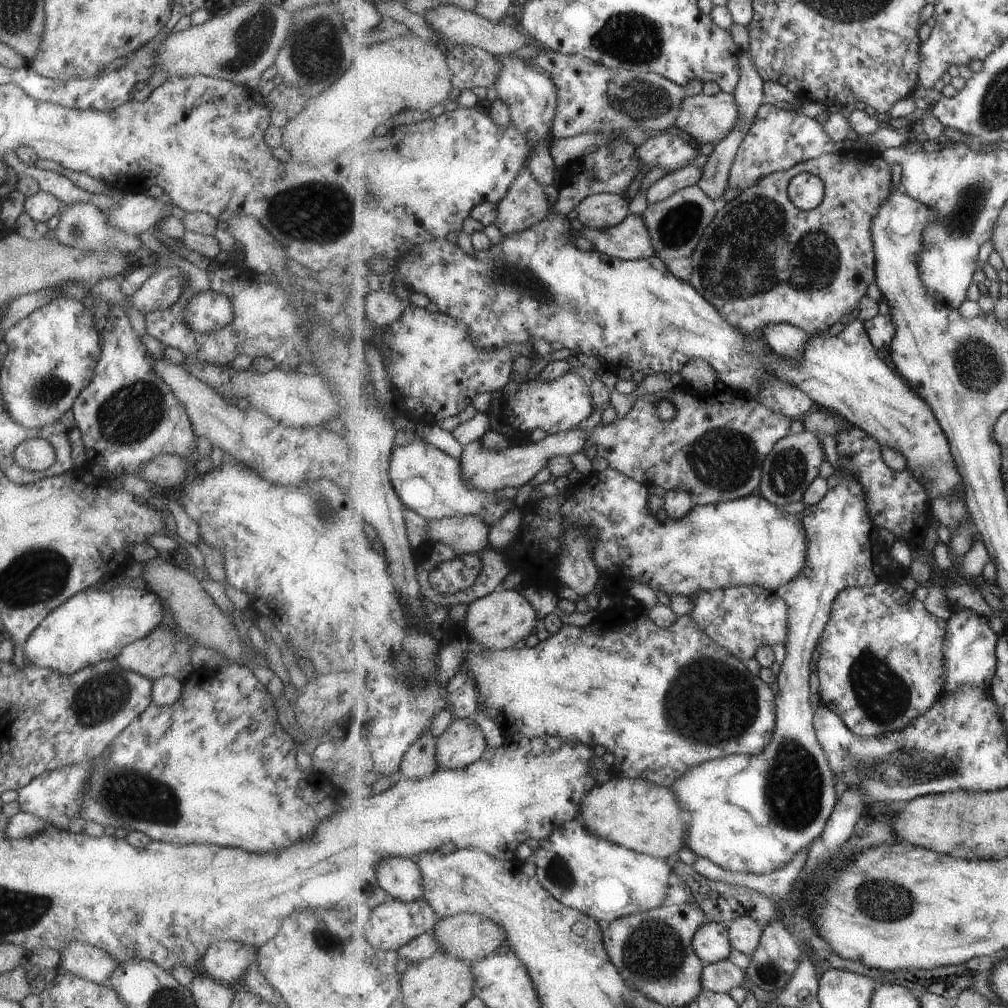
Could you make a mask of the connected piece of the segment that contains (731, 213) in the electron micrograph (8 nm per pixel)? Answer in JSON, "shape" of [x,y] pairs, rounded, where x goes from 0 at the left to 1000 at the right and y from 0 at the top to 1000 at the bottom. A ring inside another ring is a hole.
{"shape":[[[840,146],[833,152],[817,153],[783,169],[768,171],[714,203],[688,249],[688,267],[683,279],[720,313],[723,321],[746,338],[761,341],[760,324],[777,320],[792,323],[804,333],[820,331],[838,312],[848,313],[864,280],[869,280],[865,224],[877,202],[888,191],[884,187],[884,164],[868,149],[849,150]],[[799,171],[813,175],[819,182],[816,200],[802,209],[791,206],[782,189],[785,178]]]}

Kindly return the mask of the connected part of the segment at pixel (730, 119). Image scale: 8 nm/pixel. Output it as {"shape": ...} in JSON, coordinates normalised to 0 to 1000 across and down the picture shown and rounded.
{"shape":[[[717,89],[710,94],[696,91],[694,94],[679,99],[671,125],[686,134],[695,144],[704,141],[711,145],[730,126],[733,117],[734,105],[728,93]]]}

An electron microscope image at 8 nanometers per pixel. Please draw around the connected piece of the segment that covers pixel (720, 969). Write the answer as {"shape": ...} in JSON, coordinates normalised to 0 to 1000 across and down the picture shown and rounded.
{"shape":[[[723,951],[701,956],[696,968],[697,980],[710,985],[722,985],[729,978],[737,978],[741,967],[741,960],[733,960]]]}

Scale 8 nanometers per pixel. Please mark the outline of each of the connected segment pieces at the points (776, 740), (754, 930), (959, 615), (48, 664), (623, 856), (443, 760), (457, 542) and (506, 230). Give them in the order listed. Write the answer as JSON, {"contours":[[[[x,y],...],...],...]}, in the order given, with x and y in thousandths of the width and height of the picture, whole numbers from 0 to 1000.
{"contours":[[[[841,467],[836,469],[836,476],[826,485],[824,485],[818,494],[812,498],[810,501],[799,502],[797,505],[796,514],[798,523],[800,524],[801,531],[801,554],[798,564],[791,570],[785,577],[774,581],[769,587],[777,592],[777,595],[781,597],[783,602],[783,621],[782,632],[780,635],[779,644],[781,650],[776,657],[775,665],[771,670],[771,677],[773,681],[772,688],[770,689],[770,695],[772,700],[772,709],[767,727],[767,732],[759,740],[757,746],[752,749],[723,749],[712,753],[707,753],[690,761],[683,762],[683,765],[676,770],[676,772],[670,775],[664,782],[670,787],[673,797],[678,803],[678,810],[683,814],[683,824],[681,827],[681,839],[693,850],[699,850],[706,853],[709,857],[715,859],[715,861],[724,863],[725,865],[734,866],[751,866],[752,868],[759,868],[763,865],[771,863],[771,861],[777,861],[781,859],[782,855],[793,845],[799,843],[799,839],[803,839],[807,832],[810,832],[818,823],[822,811],[828,806],[831,794],[830,794],[830,782],[828,782],[828,767],[824,762],[821,750],[818,748],[817,742],[814,740],[812,733],[810,722],[808,721],[808,708],[811,693],[805,690],[805,683],[803,683],[803,671],[805,671],[805,653],[807,653],[807,647],[811,645],[813,639],[813,633],[822,617],[825,610],[825,599],[829,594],[829,591],[835,585],[842,582],[857,582],[870,579],[872,571],[868,569],[866,562],[871,558],[871,554],[866,552],[866,546],[863,542],[868,542],[866,538],[866,524],[870,523],[866,518],[866,513],[862,508],[859,501],[859,490],[857,482],[850,476],[850,473]]],[[[739,907],[726,914],[723,920],[727,940],[745,949],[754,939],[758,922]]],[[[951,603],[943,609],[940,616],[940,629],[937,637],[938,660],[940,661],[940,677],[937,680],[939,690],[953,680],[981,682],[990,664],[989,640],[991,630],[985,627],[980,612],[958,603]]],[[[115,581],[110,586],[84,584],[57,600],[29,628],[24,651],[29,658],[67,670],[99,655],[113,654],[128,638],[151,626],[161,614],[156,590],[146,583]]],[[[568,813],[557,821],[552,821],[544,832],[535,835],[534,843],[529,843],[527,854],[532,859],[531,869],[542,882],[560,898],[578,904],[593,914],[605,917],[609,913],[630,906],[637,906],[656,900],[665,880],[666,859],[659,851],[635,846],[587,826],[576,814]]],[[[469,711],[449,713],[443,724],[435,731],[435,757],[438,763],[458,763],[472,757],[484,742],[481,728]]],[[[473,511],[441,513],[425,518],[423,536],[448,542],[451,551],[479,549],[485,541],[486,522]]],[[[521,168],[509,180],[504,193],[494,201],[490,223],[500,235],[513,232],[543,216],[547,205],[540,183],[529,175],[527,169]]]]}

